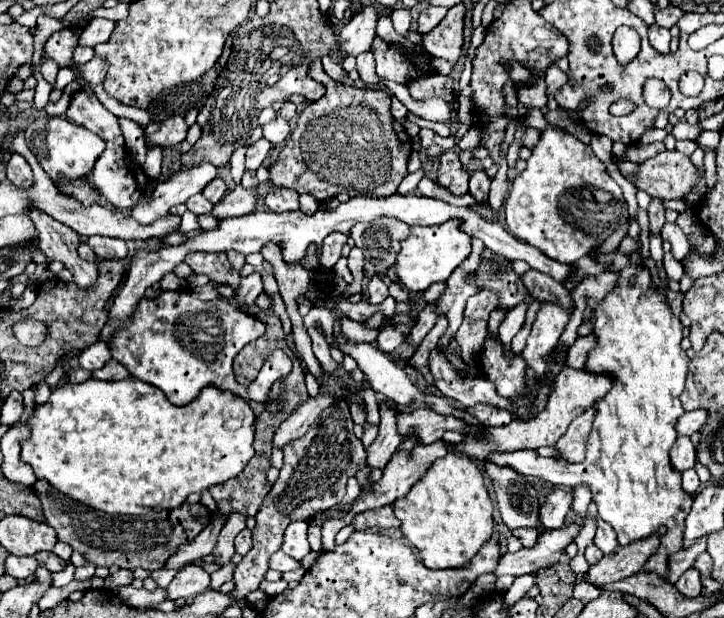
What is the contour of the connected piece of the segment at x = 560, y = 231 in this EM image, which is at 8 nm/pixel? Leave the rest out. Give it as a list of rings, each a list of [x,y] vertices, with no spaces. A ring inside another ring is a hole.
[[[545,128],[539,142],[531,150],[527,168],[513,180],[509,198],[505,200],[505,222],[509,232],[519,240],[539,248],[545,256],[561,262],[573,264],[575,260],[593,252],[603,244],[621,224],[627,222],[629,210],[621,200],[619,184],[607,174],[605,164],[593,154],[591,146],[579,142],[573,134],[561,132],[561,128]]]

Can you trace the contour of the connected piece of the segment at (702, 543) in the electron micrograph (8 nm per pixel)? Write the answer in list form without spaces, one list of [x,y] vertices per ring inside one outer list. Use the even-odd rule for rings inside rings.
[[[707,538],[705,540],[699,540],[697,544],[693,544],[691,548],[685,548],[685,550],[679,550],[679,552],[673,552],[667,560],[667,566],[669,566],[669,574],[667,574],[667,582],[669,584],[675,584],[677,578],[691,568],[691,564],[695,562],[695,558],[707,548]]]

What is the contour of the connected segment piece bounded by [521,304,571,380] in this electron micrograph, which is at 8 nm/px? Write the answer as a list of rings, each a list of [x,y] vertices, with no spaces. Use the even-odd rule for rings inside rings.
[[[543,304],[531,334],[527,338],[527,346],[523,348],[523,360],[529,370],[535,372],[535,378],[541,380],[547,370],[547,358],[553,354],[553,348],[557,348],[559,336],[569,322],[569,314],[563,308],[557,308],[557,304]]]

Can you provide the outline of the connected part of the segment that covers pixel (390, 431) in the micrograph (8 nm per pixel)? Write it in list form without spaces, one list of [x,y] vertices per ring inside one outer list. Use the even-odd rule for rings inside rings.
[[[381,406],[381,422],[379,422],[379,436],[375,442],[367,448],[367,466],[369,468],[379,468],[383,470],[393,456],[393,452],[401,444],[401,436],[397,436],[397,426],[395,426],[395,410]]]

